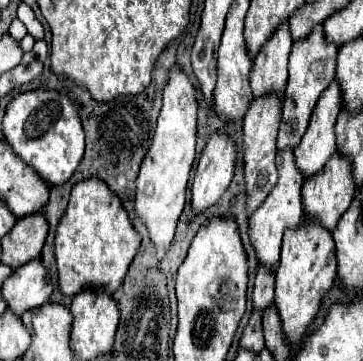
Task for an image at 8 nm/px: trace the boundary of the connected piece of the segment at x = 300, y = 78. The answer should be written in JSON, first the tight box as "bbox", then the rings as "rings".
{"bbox":[277,26,337,150],"rings":[[[315,26],[309,38],[293,44],[293,50],[289,54],[289,84],[285,92],[283,114],[277,134],[277,150],[293,150],[295,146],[299,146],[319,96],[335,78],[335,60],[337,60],[337,48],[325,42],[323,26]]]}

